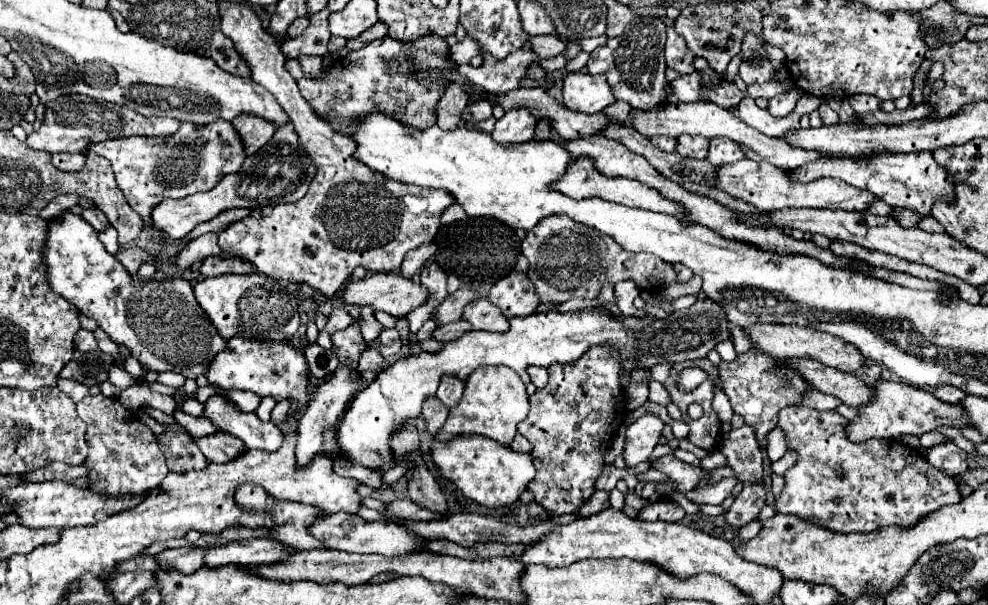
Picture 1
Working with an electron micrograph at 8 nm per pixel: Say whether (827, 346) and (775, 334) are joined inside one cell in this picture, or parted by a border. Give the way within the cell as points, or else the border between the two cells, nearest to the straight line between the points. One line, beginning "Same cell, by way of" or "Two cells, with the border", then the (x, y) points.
Same cell, by way of (799, 344)

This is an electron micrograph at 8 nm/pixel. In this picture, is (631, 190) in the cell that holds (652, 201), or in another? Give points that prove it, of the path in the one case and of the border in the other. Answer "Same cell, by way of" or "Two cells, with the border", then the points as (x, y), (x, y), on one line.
Same cell, by way of (642, 197)

